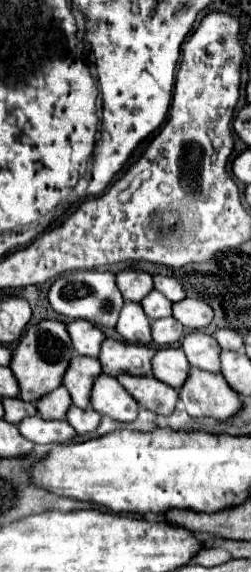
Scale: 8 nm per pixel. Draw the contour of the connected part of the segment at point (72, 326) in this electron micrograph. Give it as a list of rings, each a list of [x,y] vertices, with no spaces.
[[[79,319],[79,321],[71,321],[67,325],[67,331],[69,331],[73,347],[79,355],[99,357],[101,343],[105,339],[105,333],[99,327],[95,327],[93,323],[87,323],[85,319]]]

